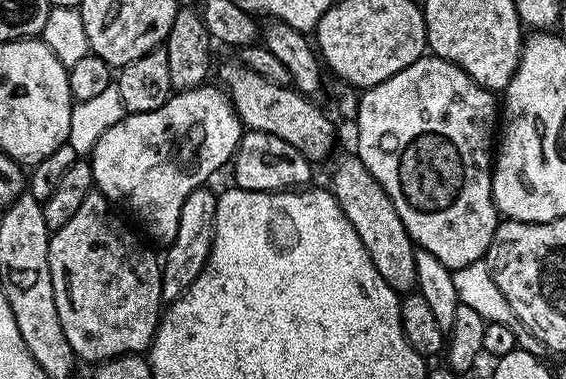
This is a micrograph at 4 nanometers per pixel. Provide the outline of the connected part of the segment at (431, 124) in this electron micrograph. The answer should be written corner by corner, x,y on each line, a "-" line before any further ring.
424,56
409,68
401,68
397,76
366,87
358,97
359,113
353,119
355,142
359,145
357,157
393,200
393,208
397,208
397,216
401,216
412,242
420,250
433,252
453,272
480,261
501,221
491,195
493,147
497,142
496,95
477,84
457,64

